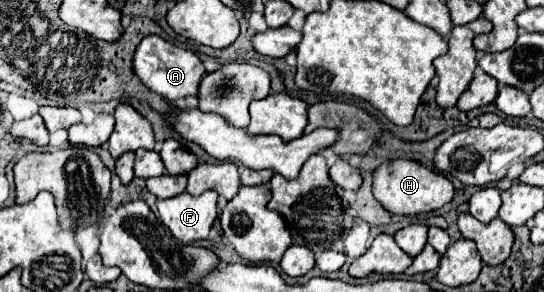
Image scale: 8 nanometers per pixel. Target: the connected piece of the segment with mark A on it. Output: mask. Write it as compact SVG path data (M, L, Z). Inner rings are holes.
M147 35L137 45L137 51L133 57L133 71L143 85L147 85L151 91L159 93L169 103L173 103L175 99L181 99L187 95L197 95L197 87L205 73L205 67L193 51L177 47L177 45L161 39L159 35Z

